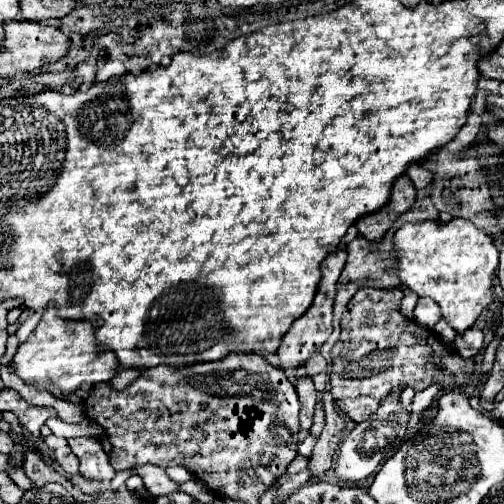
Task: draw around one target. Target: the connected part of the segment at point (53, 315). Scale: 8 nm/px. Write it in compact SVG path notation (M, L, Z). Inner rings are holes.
M46 307L34 333L18 347L18 353L14 355L14 365L16 375L28 385L34 385L38 389L58 385L64 393L76 391L78 385L88 379L92 379L92 383L108 383L118 371L116 355L112 355L112 351L96 351L92 323L62 319L56 307Z

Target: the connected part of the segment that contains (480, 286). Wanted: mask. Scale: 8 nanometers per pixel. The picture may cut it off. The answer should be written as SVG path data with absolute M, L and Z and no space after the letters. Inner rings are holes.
M452 219L448 223L440 221L424 221L424 223L406 223L394 235L394 247L398 251L398 275L402 283L412 289L418 297L432 297L440 309L442 317L450 323L456 333L464 333L474 325L480 313L492 303L492 287L494 273L498 267L498 249L494 241L488 237L490 233L474 227L466 219Z

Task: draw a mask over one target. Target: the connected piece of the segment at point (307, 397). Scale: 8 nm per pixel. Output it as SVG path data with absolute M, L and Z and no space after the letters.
M300 377L296 381L296 393L300 397L302 409L300 409L300 425L302 429L310 429L312 425L312 415L314 415L314 405L316 405L316 389L310 377Z

